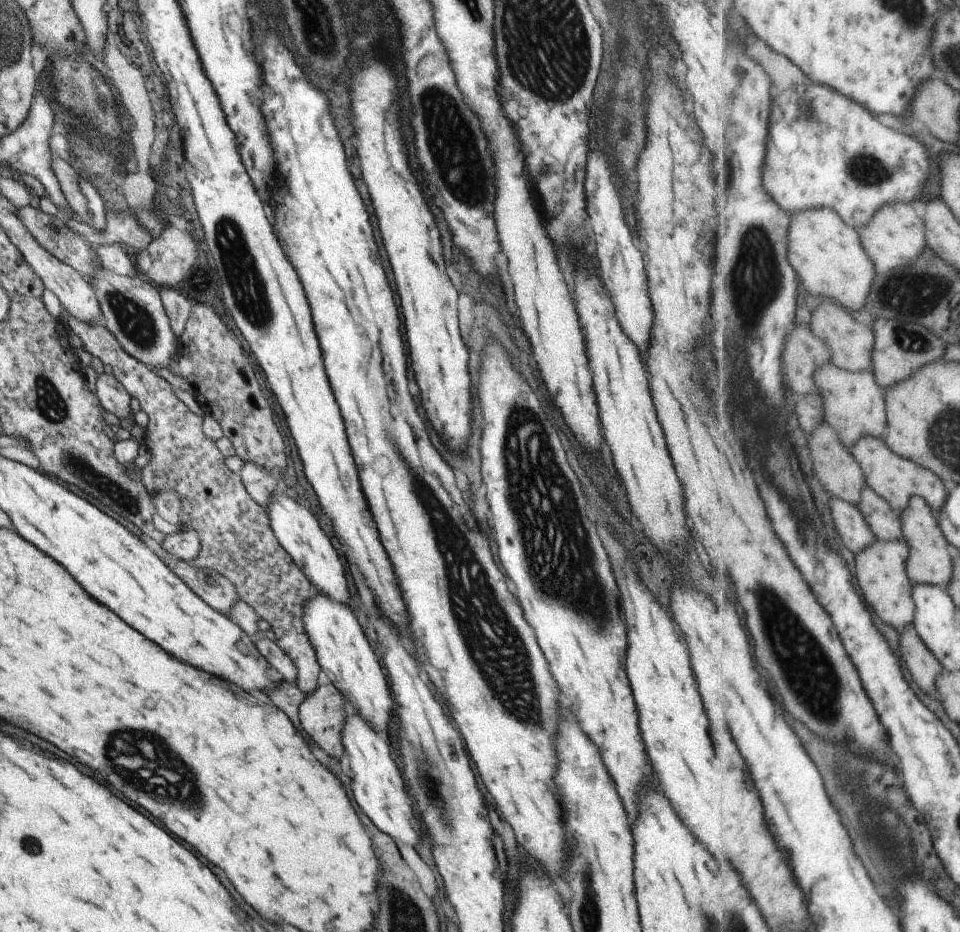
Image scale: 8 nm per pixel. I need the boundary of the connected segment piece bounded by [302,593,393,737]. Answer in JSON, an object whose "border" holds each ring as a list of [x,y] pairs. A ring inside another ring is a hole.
{"border":[[[314,593],[302,611],[302,625],[309,642],[313,645],[322,677],[341,693],[347,712],[349,714],[355,712],[365,722],[368,722],[375,732],[386,737],[392,717],[392,694],[389,694],[389,688],[387,688],[385,676],[381,672],[381,666],[377,664],[377,658],[375,658],[373,650],[369,648],[361,627],[349,608],[341,603],[333,602],[325,595]]]}

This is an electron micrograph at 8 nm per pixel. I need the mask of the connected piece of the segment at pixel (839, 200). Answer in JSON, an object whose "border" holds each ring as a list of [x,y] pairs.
{"border":[[[807,80],[805,84],[801,84],[801,88],[797,84],[793,88],[785,90],[773,102],[773,118],[769,120],[769,170],[765,170],[765,190],[769,190],[773,194],[773,198],[777,198],[776,201],[786,212],[789,214],[802,213],[809,209],[821,209],[825,206],[825,208],[836,210],[841,215],[841,218],[844,218],[844,221],[849,223],[849,226],[856,227],[858,230],[859,227],[866,228],[868,222],[875,217],[877,209],[883,209],[885,205],[897,202],[897,200],[913,200],[915,196],[921,194],[921,190],[923,190],[923,186],[929,180],[929,174],[933,170],[927,148],[912,136],[885,126],[883,122],[879,122],[877,118],[873,118],[871,112],[863,109],[859,104],[855,104],[853,100],[849,100],[847,96],[839,94],[837,90],[833,90],[829,86],[815,84],[813,80]]]}

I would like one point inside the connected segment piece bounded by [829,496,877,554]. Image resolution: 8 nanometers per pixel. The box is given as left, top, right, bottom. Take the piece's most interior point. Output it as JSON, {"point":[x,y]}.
{"point":[853,528]}

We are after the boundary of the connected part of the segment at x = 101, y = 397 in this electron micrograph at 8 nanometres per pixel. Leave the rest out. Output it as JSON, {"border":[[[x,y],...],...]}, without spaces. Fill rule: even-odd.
{"border":[[[111,373],[98,374],[93,391],[99,404],[107,412],[114,414],[121,420],[133,416],[131,409],[129,409],[130,394]]]}

